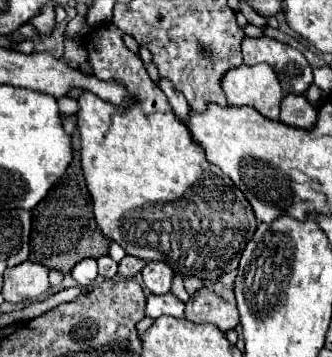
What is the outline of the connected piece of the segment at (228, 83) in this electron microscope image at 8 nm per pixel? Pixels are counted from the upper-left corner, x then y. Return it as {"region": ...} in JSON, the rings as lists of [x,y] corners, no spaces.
{"region":[[[241,64],[223,76],[223,90],[231,106],[253,106],[259,114],[279,120],[283,88],[269,64]]]}

